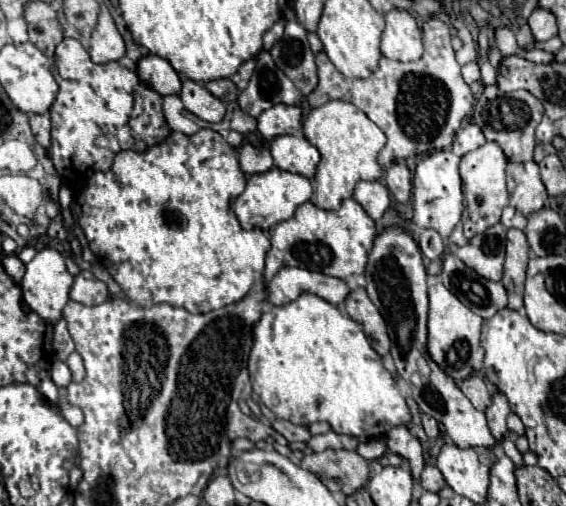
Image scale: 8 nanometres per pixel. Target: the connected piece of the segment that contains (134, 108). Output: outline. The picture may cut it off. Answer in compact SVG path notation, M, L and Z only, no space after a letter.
M65 38L55 50L51 70L59 84L59 94L49 108L49 114L51 120L59 120L59 128L51 128L49 156L61 176L67 174L67 168L77 172L87 168L107 170L117 152L143 152L171 134L161 110L163 96L142 84L135 72L121 66L115 71L111 66L95 64L75 38Z

